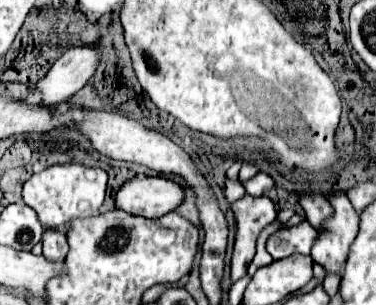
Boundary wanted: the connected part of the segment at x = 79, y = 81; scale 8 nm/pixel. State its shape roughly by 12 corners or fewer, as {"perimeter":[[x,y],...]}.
{"perimeter":[[69,47],[37,81],[43,107],[69,101],[93,77],[99,51]]}

